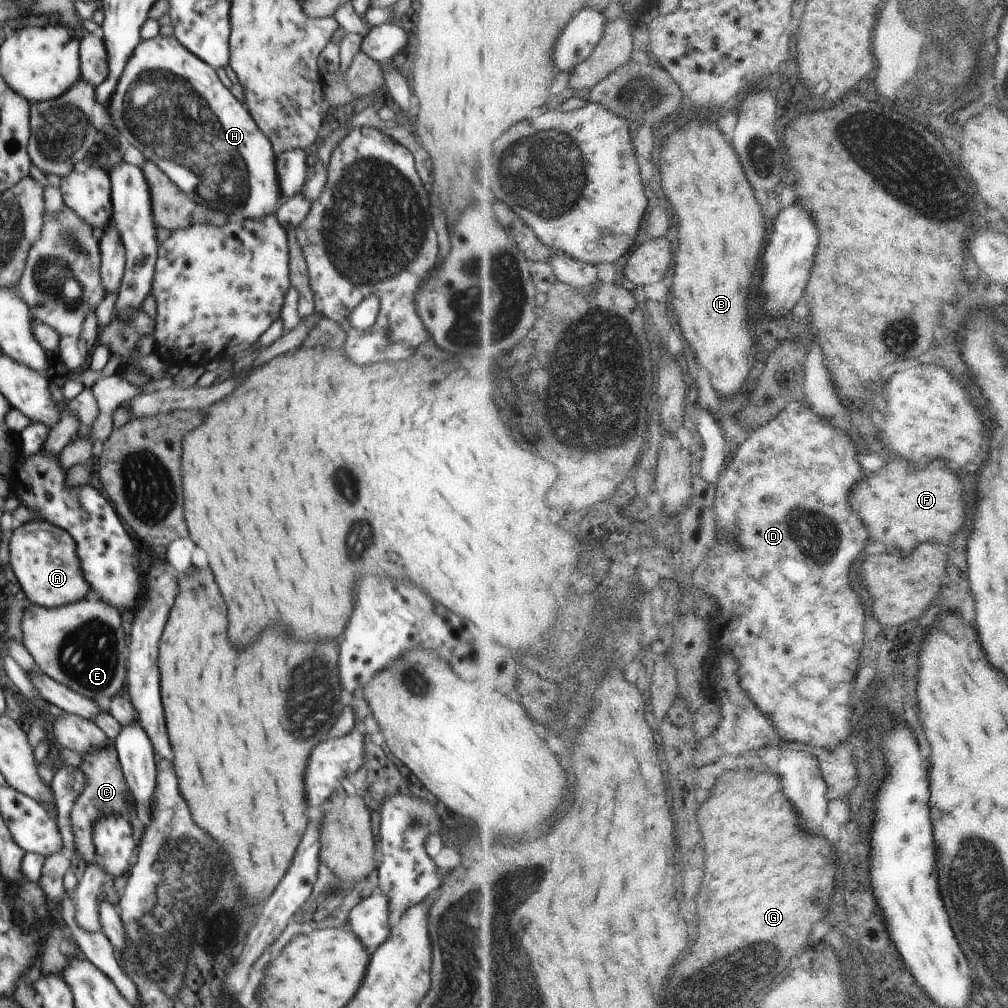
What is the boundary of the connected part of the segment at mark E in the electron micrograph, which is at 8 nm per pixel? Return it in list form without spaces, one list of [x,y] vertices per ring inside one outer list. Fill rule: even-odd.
[[[83,599],[58,608],[46,609],[30,603],[22,618],[22,633],[21,643],[32,655],[39,669],[51,679],[94,701],[98,698],[112,698],[124,692],[129,655],[128,637],[122,627],[121,612],[110,604]]]

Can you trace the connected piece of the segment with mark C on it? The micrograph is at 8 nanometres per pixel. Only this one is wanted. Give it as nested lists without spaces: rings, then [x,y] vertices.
[[[115,745],[84,751],[79,769],[84,773],[86,782],[74,801],[74,806],[70,811],[70,822],[77,852],[81,856],[83,864],[87,865],[97,860],[93,842],[95,822],[104,815],[122,815],[124,818],[128,818],[128,809],[131,807],[136,811],[137,806],[132,791],[125,781]]]

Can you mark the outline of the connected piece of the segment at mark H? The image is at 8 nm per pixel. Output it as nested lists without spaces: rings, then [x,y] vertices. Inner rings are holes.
[[[158,35],[151,39],[144,39],[134,49],[132,56],[128,59],[123,73],[117,82],[115,91],[111,96],[111,101],[107,104],[107,114],[111,116],[111,125],[117,130],[124,145],[132,145],[143,152],[146,161],[152,162],[155,166],[162,169],[162,172],[178,186],[193,201],[207,203],[207,208],[224,212],[230,220],[239,221],[240,219],[261,220],[268,214],[275,213],[278,199],[282,198],[278,174],[276,171],[276,154],[273,151],[268,137],[258,128],[256,121],[252,118],[249,110],[243,102],[240,102],[232,91],[224,86],[220,81],[216,69],[213,69],[207,62],[198,58],[192,51],[189,51],[174,35]]]

